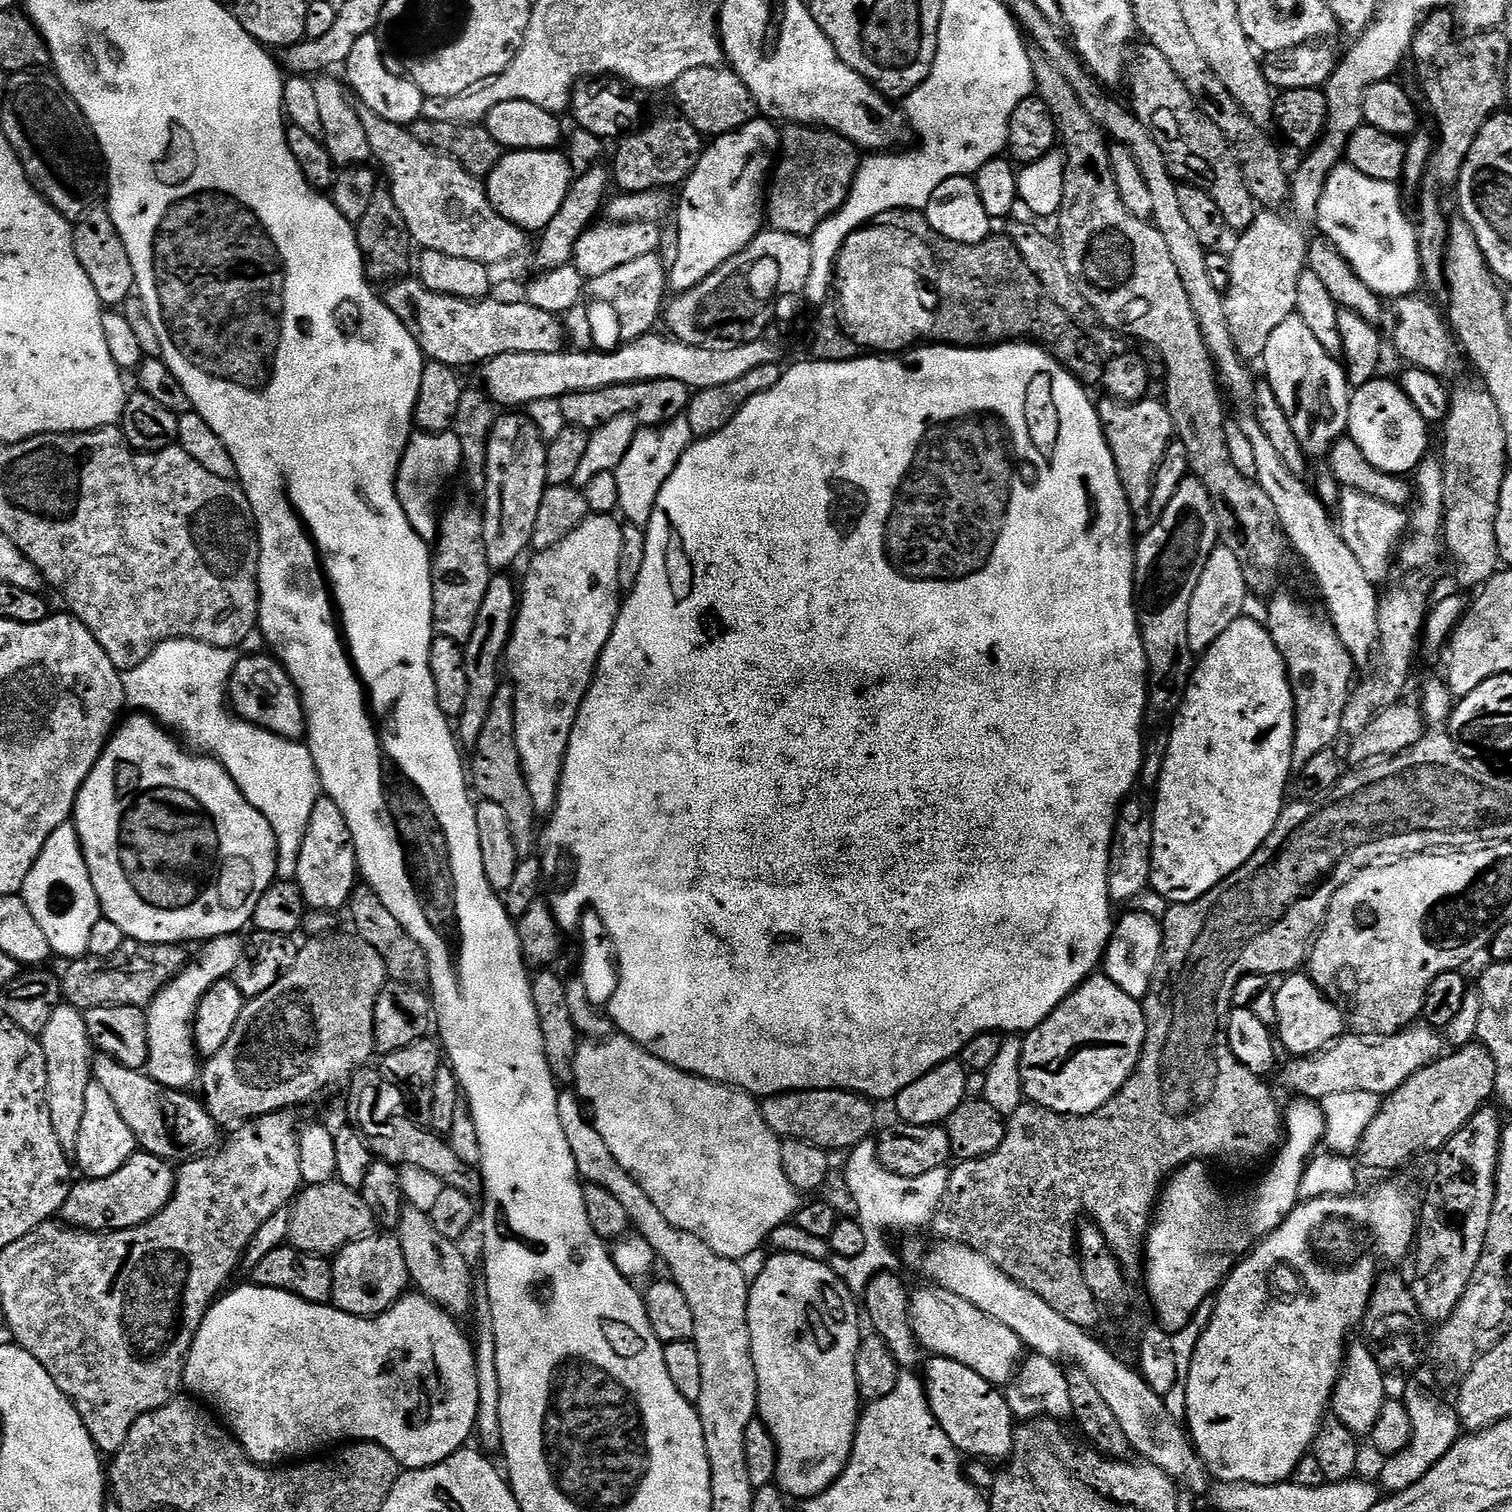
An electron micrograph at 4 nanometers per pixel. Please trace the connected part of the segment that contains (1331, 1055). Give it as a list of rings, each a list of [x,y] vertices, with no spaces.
[[[1409,1026],[1393,1036],[1344,1034],[1315,1055],[1293,1059],[1288,1068],[1288,1084],[1315,1102],[1344,1091],[1366,1091],[1383,1098],[1391,1096],[1415,1072],[1440,1059],[1445,1048],[1445,1037],[1427,1026]]]

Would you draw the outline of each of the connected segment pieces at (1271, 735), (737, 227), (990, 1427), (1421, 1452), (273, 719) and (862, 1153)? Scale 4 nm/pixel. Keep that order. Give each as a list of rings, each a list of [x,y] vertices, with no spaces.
[[[1244,614],[1239,620],[1230,623],[1230,626],[1223,631],[1222,635],[1213,645],[1210,645],[1208,649],[1199,657],[1198,663],[1192,669],[1192,678],[1188,681],[1188,689],[1184,692],[1184,699],[1178,709],[1178,715],[1175,717],[1176,725],[1170,729],[1170,735],[1168,737],[1168,752],[1165,755],[1164,765],[1162,766],[1160,780],[1154,787],[1154,794],[1156,794],[1156,809],[1151,809],[1152,822],[1153,822],[1153,852],[1152,852],[1152,874],[1151,874],[1151,891],[1158,893],[1163,900],[1167,900],[1169,905],[1173,904],[1189,904],[1194,902],[1198,898],[1202,898],[1210,890],[1214,890],[1214,886],[1218,886],[1224,881],[1230,874],[1234,874],[1234,870],[1238,870],[1257,852],[1259,848],[1266,842],[1266,838],[1274,830],[1274,826],[1278,822],[1280,817],[1280,811],[1286,807],[1286,799],[1284,800],[1284,791],[1289,791],[1290,777],[1294,772],[1294,765],[1292,762],[1292,751],[1294,750],[1294,730],[1296,729],[1296,707],[1294,706],[1294,698],[1292,697],[1292,687],[1288,681],[1288,671],[1284,665],[1284,659],[1282,654],[1278,650],[1278,646],[1274,646],[1274,638],[1268,633],[1267,627],[1263,623],[1260,624],[1256,620],[1251,620],[1250,615]]]
[[[753,118],[740,129],[724,136],[717,136],[705,147],[700,155],[696,169],[689,174],[682,185],[684,193],[680,196],[680,209],[676,212],[674,227],[678,232],[678,262],[667,273],[667,287],[679,294],[698,286],[718,266],[730,262],[765,227],[766,224],[766,177],[773,171],[774,157],[780,147],[781,129],[767,118]]]
[[[932,1356],[929,1361],[928,1365],[923,1365],[922,1371],[924,1392],[928,1395],[928,1405],[938,1426],[946,1430],[946,1438],[950,1438],[965,1457],[976,1456],[972,1458],[980,1462],[1007,1461],[1012,1454],[1017,1425],[1005,1393],[982,1378],[982,1374],[970,1370],[970,1366],[954,1362],[954,1358]]]
[[[1408,1383],[1400,1398],[1411,1418],[1411,1438],[1407,1447],[1398,1455],[1389,1456],[1382,1462],[1384,1464],[1380,1470],[1378,1482],[1389,1493],[1401,1492],[1421,1481],[1429,1470],[1453,1448],[1462,1434],[1460,1416],[1455,1407],[1424,1392],[1418,1383]]]
[[[271,654],[241,655],[232,671],[232,683],[228,686],[228,695],[231,711],[256,728],[284,730],[280,728],[303,729],[305,727],[304,708],[300,705],[300,691],[288,677],[288,671]]]
[[[863,1140],[859,1146],[847,1153],[848,1161],[844,1164],[844,1184],[856,1203],[855,1215],[862,1230],[866,1234],[866,1250],[853,1260],[831,1261],[832,1272],[854,1294],[862,1294],[866,1286],[880,1272],[889,1271],[893,1267],[888,1257],[888,1228],[892,1232],[908,1232],[911,1228],[931,1225],[942,1198],[946,1194],[949,1169],[947,1167],[930,1170],[930,1174],[922,1174],[914,1178],[899,1176],[887,1172],[876,1156],[876,1140]]]

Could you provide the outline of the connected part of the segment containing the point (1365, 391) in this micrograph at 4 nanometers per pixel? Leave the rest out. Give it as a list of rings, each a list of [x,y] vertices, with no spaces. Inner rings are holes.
[[[1377,378],[1351,393],[1347,435],[1362,450],[1366,462],[1378,470],[1402,477],[1415,473],[1429,455],[1428,431],[1428,421],[1418,414],[1395,379]]]

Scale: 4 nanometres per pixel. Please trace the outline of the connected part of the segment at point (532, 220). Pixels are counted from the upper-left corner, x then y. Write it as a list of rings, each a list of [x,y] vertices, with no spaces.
[[[558,150],[505,153],[494,171],[486,178],[488,199],[497,211],[512,224],[527,232],[542,231],[554,218],[574,178],[569,159]]]

